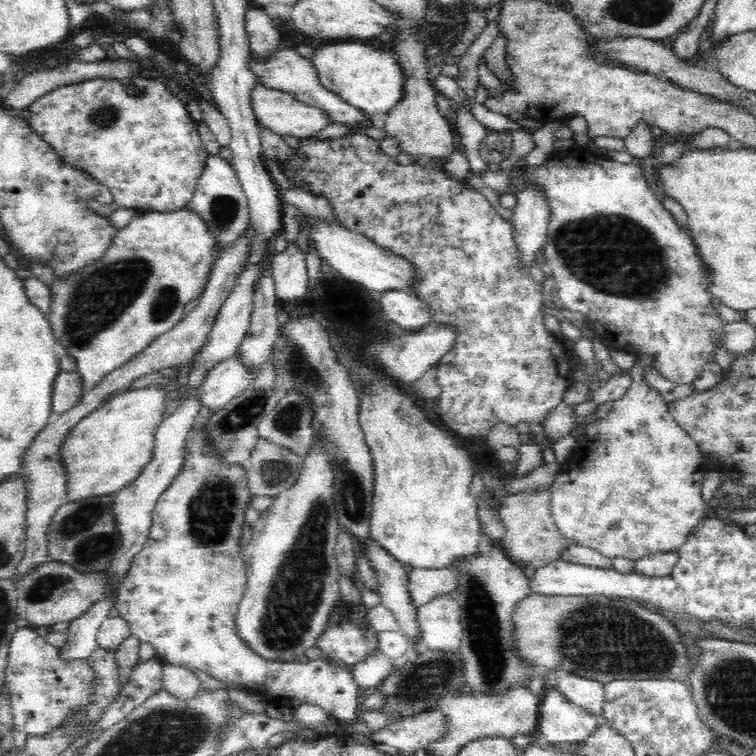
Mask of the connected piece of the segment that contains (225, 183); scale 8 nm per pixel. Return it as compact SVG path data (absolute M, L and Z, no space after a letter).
M219 154L208 156L194 196L192 200L189 200L187 206L190 210L197 212L201 220L208 225L217 242L218 253L222 252L230 242L240 238L250 224L248 199L244 194L241 182L231 162L224 160Z

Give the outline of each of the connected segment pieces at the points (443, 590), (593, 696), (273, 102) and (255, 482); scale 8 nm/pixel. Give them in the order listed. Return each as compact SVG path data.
M414 568L407 578L412 604L419 607L440 595L455 596L458 581L459 571L454 568Z
M572 673L561 674L557 680L557 690L565 696L568 702L601 718L605 703L605 690L601 682L582 678Z
M259 83L252 89L251 99L254 114L260 126L270 128L278 136L296 136L298 139L308 138L334 123L331 122L329 116L323 110L296 100L290 93L267 88Z
M260 437L249 456L248 488L256 496L278 496L300 476L304 459Z

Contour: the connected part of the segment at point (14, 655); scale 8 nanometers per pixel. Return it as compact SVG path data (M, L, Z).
M26 624L20 625L12 635L5 684L15 730L29 736L45 735L71 721L74 715L85 715L85 706L89 703L89 692L94 683L95 672L87 658L66 662L61 658L58 647L46 642L45 637Z

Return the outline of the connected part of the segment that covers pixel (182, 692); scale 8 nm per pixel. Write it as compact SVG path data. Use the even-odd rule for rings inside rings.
M162 662L163 689L178 699L191 699L202 687L203 682L189 669L177 664Z

